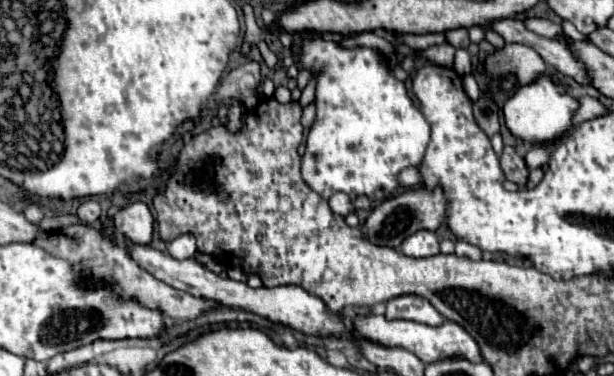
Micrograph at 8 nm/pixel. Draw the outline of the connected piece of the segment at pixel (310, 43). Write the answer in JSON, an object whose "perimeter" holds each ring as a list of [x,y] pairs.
{"perimeter":[[[322,37],[300,39],[298,69],[308,69],[316,75],[316,121],[308,133],[306,153],[302,157],[302,179],[306,185],[324,199],[330,199],[338,191],[346,193],[352,201],[360,195],[366,195],[370,201],[390,199],[400,187],[400,171],[420,165],[430,141],[430,125],[414,105],[406,85],[390,73],[388,61],[380,51],[370,47],[342,47]]]}

